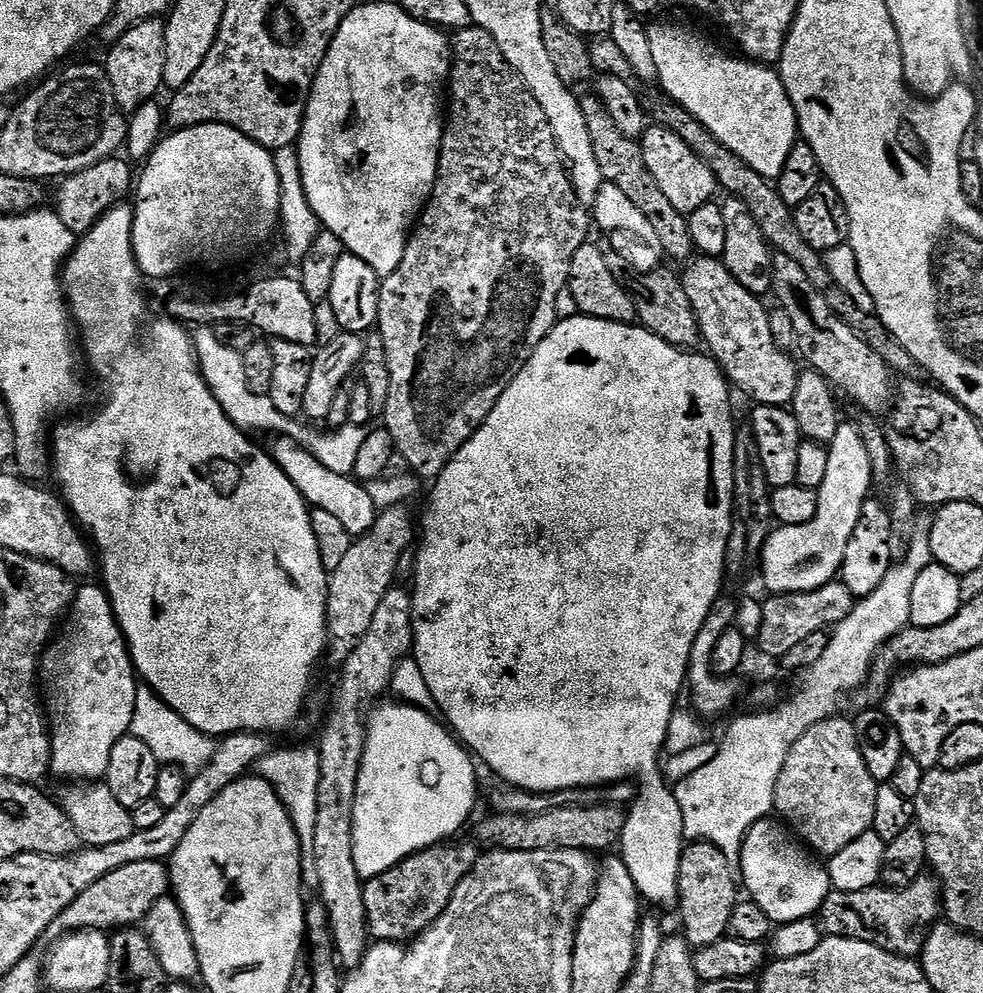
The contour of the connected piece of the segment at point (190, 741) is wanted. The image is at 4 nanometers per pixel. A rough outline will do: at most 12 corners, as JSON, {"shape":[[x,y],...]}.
{"shape":[[147,686],[130,732],[161,765],[201,772],[216,749]]}

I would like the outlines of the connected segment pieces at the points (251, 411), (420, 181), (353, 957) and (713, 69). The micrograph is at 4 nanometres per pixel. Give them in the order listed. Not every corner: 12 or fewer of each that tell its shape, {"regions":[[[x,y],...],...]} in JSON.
{"regions":[[[195,329],[200,373],[236,427],[264,424],[351,477],[369,429],[303,428],[254,394],[241,353]],[[360,4],[304,111],[302,186],[383,278],[432,197],[452,46]],[[412,593],[382,594],[320,732],[314,867],[339,967],[370,947],[354,798],[370,709],[412,650]],[[647,25],[656,80],[769,182],[800,130],[779,71]]]}

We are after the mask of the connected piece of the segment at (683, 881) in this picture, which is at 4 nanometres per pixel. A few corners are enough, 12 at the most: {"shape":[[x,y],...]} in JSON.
{"shape":[[692,842],[678,913],[693,949],[728,935],[738,877],[718,846]]}

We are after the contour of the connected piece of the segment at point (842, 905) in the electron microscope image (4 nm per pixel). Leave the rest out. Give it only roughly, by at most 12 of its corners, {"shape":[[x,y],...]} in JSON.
{"shape":[[922,874],[903,888],[833,890],[818,923],[829,936],[884,932],[912,958],[910,930],[942,904]]}

